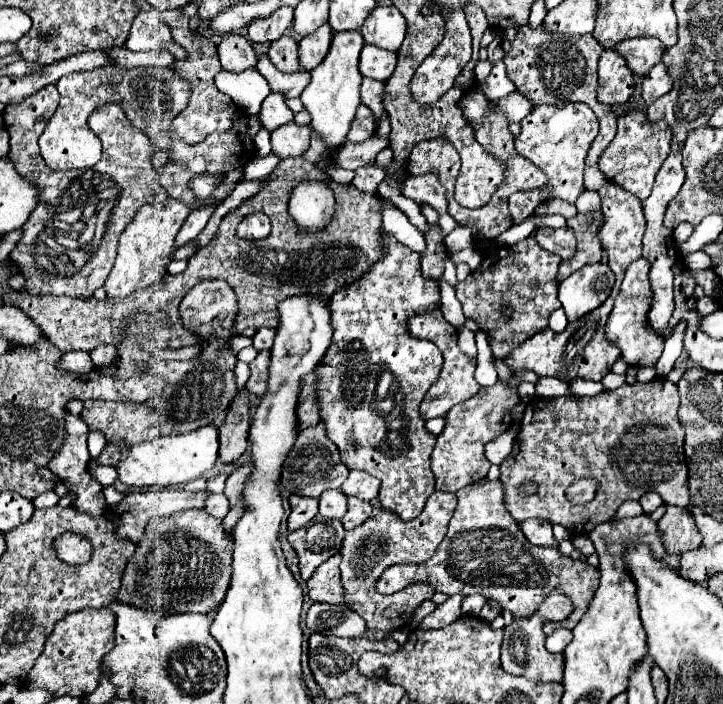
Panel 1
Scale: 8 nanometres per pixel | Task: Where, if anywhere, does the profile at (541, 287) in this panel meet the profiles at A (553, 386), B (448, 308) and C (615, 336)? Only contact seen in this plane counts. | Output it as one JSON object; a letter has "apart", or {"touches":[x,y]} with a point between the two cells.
{"A":"apart","B":{"touches":[459,303]},"C":"apart"}

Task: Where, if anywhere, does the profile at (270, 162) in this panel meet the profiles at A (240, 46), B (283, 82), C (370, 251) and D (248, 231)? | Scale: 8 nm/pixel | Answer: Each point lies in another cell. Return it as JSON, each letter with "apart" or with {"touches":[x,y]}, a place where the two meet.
{"A":"apart","B":"apart","C":{"touches":[274,169]},"D":"apart"}

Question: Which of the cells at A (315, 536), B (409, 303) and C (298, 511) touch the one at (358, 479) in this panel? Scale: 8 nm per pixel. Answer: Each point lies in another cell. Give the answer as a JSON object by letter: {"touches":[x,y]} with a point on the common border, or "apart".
{"A":"apart","B":{"touches":[371,475]},"C":"apart"}

